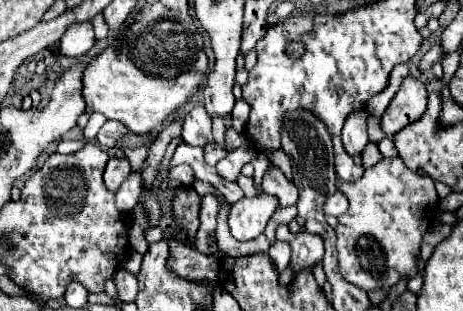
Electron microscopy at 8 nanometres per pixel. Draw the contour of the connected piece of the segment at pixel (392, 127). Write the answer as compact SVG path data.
M407 76L381 118L381 130L385 132L387 138L393 138L407 124L413 124L415 120L419 120L425 110L427 110L425 86L419 80Z

